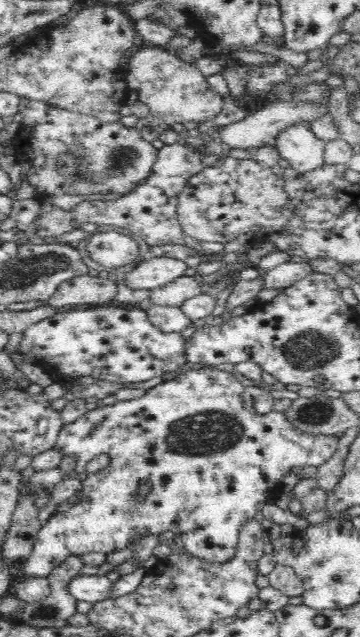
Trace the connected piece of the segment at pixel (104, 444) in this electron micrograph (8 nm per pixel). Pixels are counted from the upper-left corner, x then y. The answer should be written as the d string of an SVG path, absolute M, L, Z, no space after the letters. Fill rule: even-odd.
M195 366L191 370L184 372L177 378L167 380L147 390L142 397L129 399L126 401L117 401L114 405L100 405L92 411L84 413L82 417L78 417L74 423L62 426L54 449L62 454L62 458L72 458L75 461L75 469L77 473L85 470L86 464L94 458L105 454L110 458L110 463L105 469L96 474L88 474L85 481L82 482L80 490L80 499L71 504L69 509L62 513L54 513L46 523L42 524L41 529L37 532L37 538L33 545L33 551L24 565L23 577L46 577L52 569L58 567L68 557L82 556L86 553L108 554L114 551L125 551L129 549L136 541L147 535L159 535L164 531L172 531L176 540L182 540L184 543L183 552L188 553L198 560L208 562L208 564L224 564L234 559L237 553L237 545L239 541L240 529L242 525L249 519L252 519L258 511L260 511L266 503L268 496L271 496L271 491L276 485L281 485L282 480L290 475L295 468L316 467L324 465L338 451L338 437L336 436L312 436L302 434L292 424L286 420L284 413L279 413L272 410L268 414L258 414L244 408L244 393L245 386L240 384L240 377L233 376L233 370L229 367L216 366ZM146 482L150 486L150 491L140 496L141 484Z

